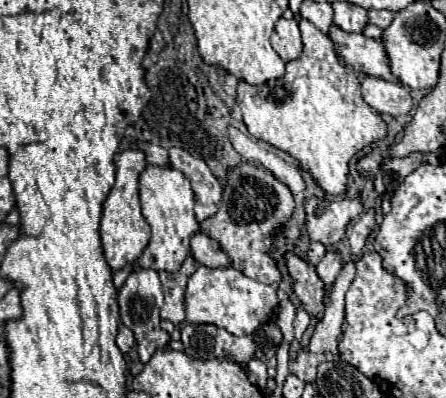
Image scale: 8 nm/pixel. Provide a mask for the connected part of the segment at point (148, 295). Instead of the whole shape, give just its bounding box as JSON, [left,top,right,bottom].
[119,269,171,361]

